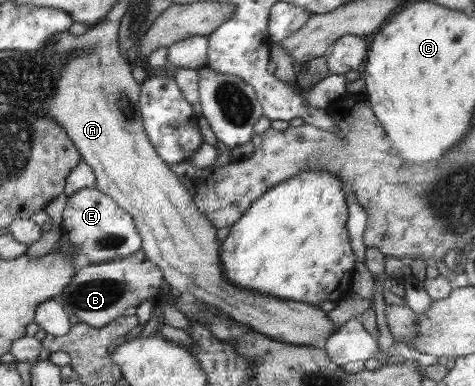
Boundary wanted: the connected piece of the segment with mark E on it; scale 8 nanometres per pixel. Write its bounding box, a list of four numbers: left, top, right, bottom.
[61,188,142,265]

